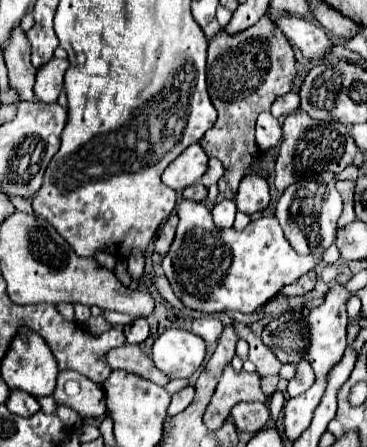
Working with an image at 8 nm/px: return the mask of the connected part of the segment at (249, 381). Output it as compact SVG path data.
M228 365L224 369L224 375L216 387L216 393L206 409L204 423L208 429L216 431L222 427L226 415L230 409L240 401L262 401L268 403L268 395L264 395L260 389L260 375L258 373L234 373L234 369Z

